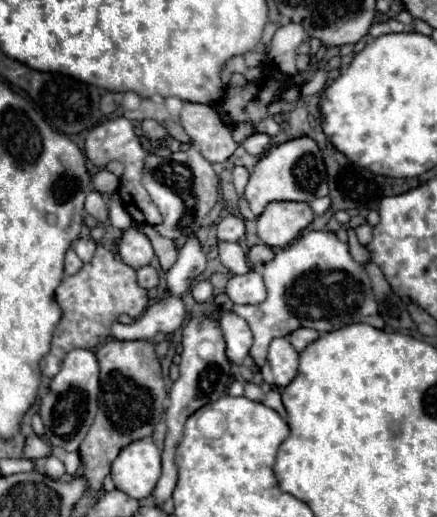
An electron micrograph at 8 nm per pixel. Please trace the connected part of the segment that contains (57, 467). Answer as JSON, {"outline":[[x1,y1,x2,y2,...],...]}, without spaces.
{"outline":[[50,455,50,457,46,459,46,475,52,477,52,479,62,479,62,477,66,475,66,467,64,467,64,463,62,463,58,457]]}

